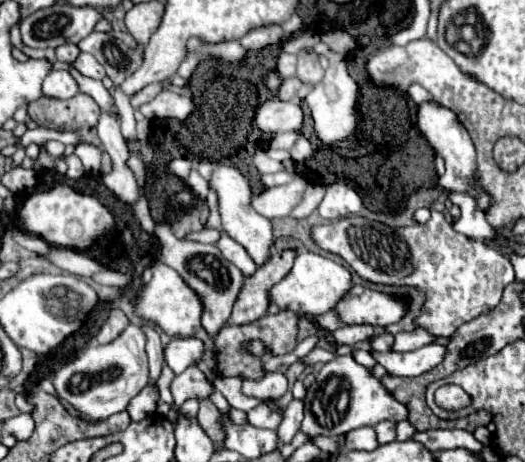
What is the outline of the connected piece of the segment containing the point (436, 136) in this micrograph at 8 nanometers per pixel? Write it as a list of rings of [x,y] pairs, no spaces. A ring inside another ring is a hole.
[[[429,101],[429,103],[421,103],[417,107],[417,129],[419,133],[429,141],[431,149],[445,159],[445,175],[439,179],[441,187],[445,189],[451,189],[451,191],[469,191],[471,195],[477,197],[477,205],[479,209],[487,209],[489,207],[489,195],[483,193],[475,183],[475,147],[469,139],[469,133],[465,129],[465,125],[459,121],[459,117],[449,109],[449,107],[443,107],[441,103],[437,101]]]

